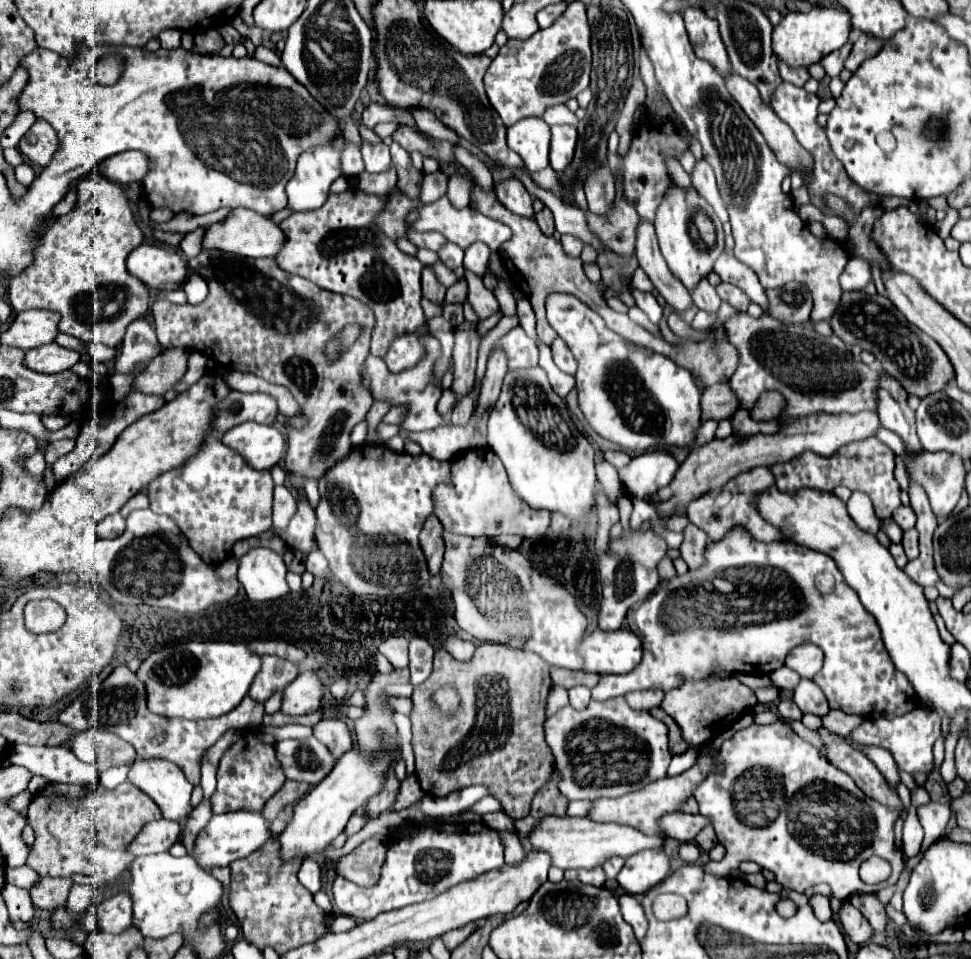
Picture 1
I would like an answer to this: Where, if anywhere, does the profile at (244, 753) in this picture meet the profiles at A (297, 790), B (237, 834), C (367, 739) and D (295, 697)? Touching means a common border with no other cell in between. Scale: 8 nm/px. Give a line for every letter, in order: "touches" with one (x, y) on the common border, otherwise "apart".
A: touches (272, 795)
B: touches (238, 809)
C: apart
D: apart

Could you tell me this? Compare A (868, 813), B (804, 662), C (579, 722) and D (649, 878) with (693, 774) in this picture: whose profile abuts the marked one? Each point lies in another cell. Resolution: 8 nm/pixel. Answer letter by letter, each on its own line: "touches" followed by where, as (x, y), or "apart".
A: touches (709, 773)
B: apart
C: touches (630, 792)
D: apart

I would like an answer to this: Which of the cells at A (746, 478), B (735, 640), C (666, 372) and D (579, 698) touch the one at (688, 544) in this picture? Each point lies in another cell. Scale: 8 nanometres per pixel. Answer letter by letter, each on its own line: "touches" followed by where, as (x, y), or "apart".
A: touches (702, 531)
B: touches (705, 560)
C: apart
D: apart

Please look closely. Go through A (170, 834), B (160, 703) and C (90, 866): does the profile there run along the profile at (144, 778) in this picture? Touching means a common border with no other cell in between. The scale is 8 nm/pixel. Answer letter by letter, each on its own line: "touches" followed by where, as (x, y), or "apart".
A: touches (171, 819)
B: apart
C: touches (147, 796)

